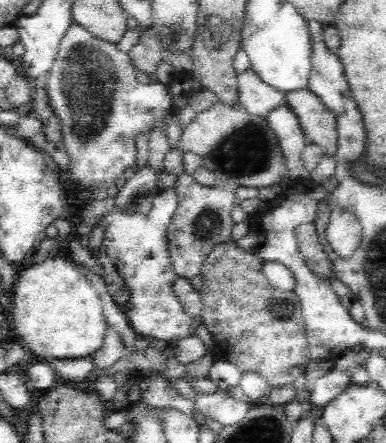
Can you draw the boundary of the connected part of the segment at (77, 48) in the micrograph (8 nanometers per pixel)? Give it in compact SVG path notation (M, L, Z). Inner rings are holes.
M75 18L69 20L69 28L61 40L55 64L49 72L49 96L51 106L55 114L61 120L63 128L63 142L67 146L67 154L71 158L71 168L65 172L65 176L73 178L81 188L85 186L103 186L111 188L123 180L125 168L137 168L135 162L135 144L133 138L137 132L149 134L151 126L155 126L157 120L163 118L167 108L171 106L169 98L169 86L161 82L153 82L149 86L143 86L135 78L135 70L131 66L129 54L123 54L117 50L117 44L105 42L101 38L95 38L85 26L81 26Z

